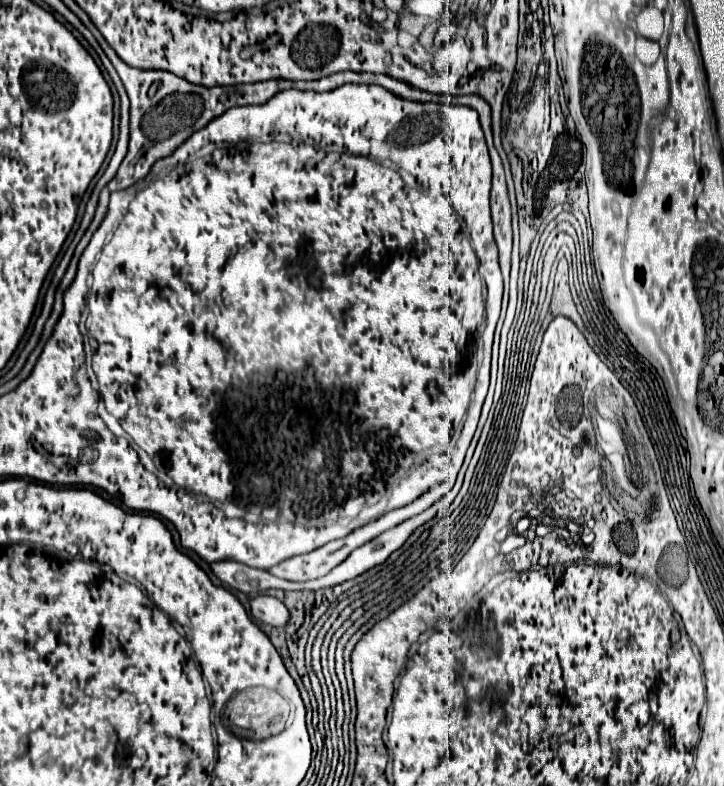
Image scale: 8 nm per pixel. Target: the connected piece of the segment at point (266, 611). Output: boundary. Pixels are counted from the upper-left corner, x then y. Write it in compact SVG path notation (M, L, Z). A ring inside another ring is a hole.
M258 595L250 599L250 611L254 619L272 627L284 627L288 621L288 609L284 607L284 603L270 595Z

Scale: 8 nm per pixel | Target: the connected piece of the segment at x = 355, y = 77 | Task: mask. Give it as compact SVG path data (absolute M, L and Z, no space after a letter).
M112 49L106 51L108 59L112 61L112 65L116 67L126 93L130 97L130 145L128 145L128 155L124 157L116 177L102 189L100 193L100 203L96 209L94 217L106 217L108 213L108 199L112 191L122 191L128 189L132 185L136 185L138 181L146 179L148 173L152 171L154 163L162 157L168 157L170 153L174 153L186 139L190 139L196 131L204 129L212 119L220 117L222 113L226 113L232 107L240 107L240 105L264 105L266 101L270 101L276 93L284 91L284 89L298 89L298 91L332 91L340 85L346 83L368 83L368 85L380 85L386 91L404 97L404 99L412 99L416 101L420 97L422 91L416 91L408 85L400 85L398 81L392 81L390 77L384 75L374 75L374 73L352 73L352 71L344 71L344 73L334 73L328 75L320 81L260 81L260 83L250 83L250 85L234 85L234 87L216 87L216 89L204 89L200 85L192 85L168 71L140 71L134 67L128 67Z

